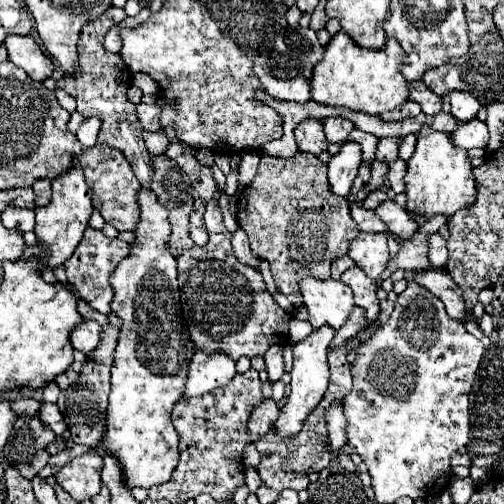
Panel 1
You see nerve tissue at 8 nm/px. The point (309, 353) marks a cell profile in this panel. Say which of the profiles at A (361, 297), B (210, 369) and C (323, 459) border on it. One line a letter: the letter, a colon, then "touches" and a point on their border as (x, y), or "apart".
A: apart
B: apart
C: touches (299, 432)

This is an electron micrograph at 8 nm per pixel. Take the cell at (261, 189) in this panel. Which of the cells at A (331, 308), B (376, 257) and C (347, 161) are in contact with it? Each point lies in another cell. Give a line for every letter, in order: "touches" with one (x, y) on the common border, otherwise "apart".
A: touches (301, 280)
B: touches (351, 242)
C: touches (329, 185)

